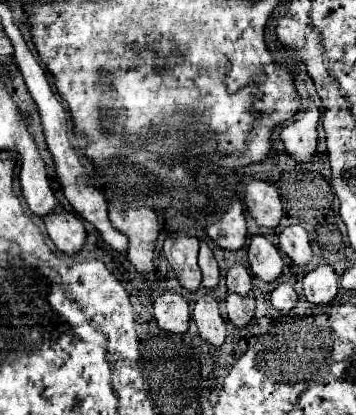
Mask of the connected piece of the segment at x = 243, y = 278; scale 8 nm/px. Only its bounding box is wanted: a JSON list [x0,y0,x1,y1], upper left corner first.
[226,264,252,296]

